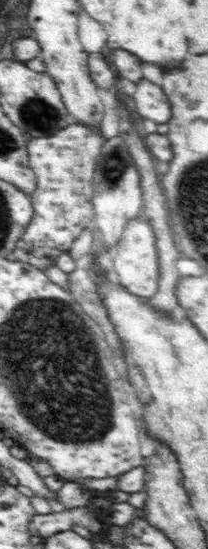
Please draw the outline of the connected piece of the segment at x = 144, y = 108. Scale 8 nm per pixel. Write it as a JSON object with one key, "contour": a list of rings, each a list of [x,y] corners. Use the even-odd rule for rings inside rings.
{"contour":[[[140,81],[134,93],[134,105],[140,117],[152,119],[156,123],[166,123],[170,119],[170,103],[164,91],[152,81]]]}

